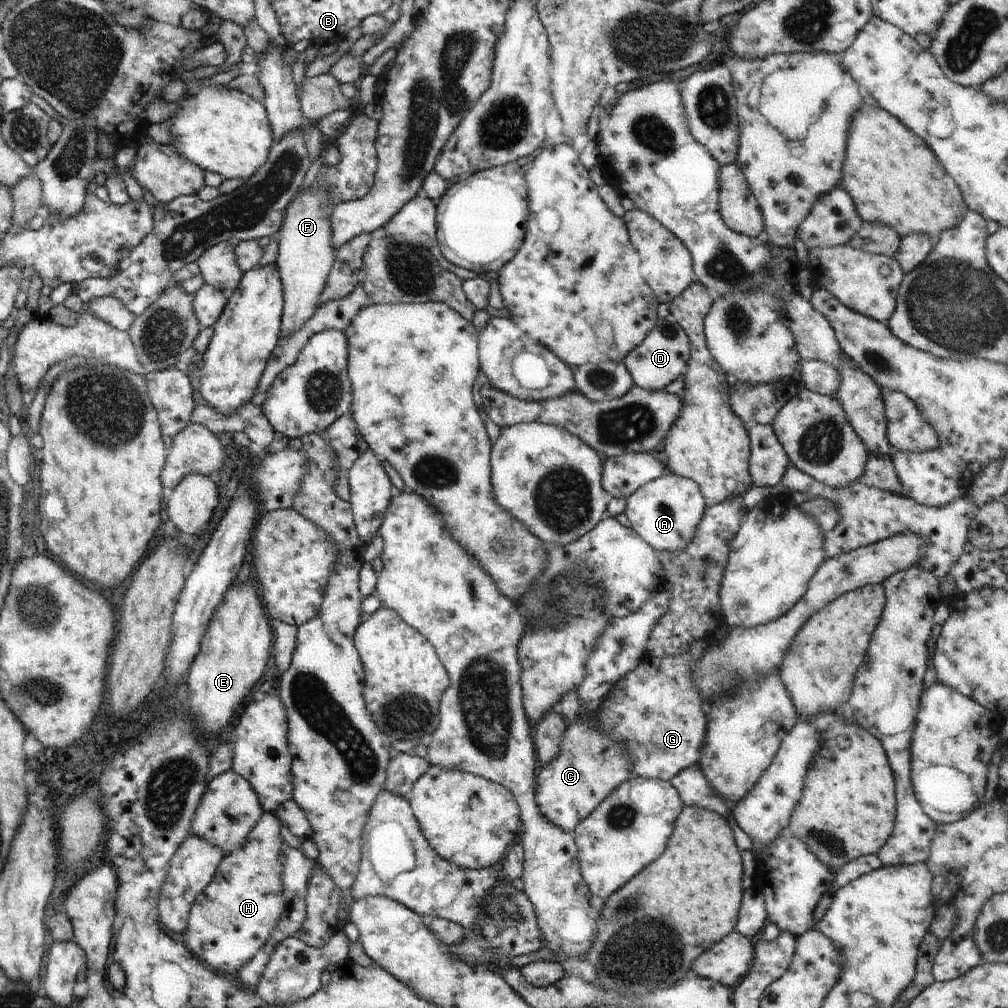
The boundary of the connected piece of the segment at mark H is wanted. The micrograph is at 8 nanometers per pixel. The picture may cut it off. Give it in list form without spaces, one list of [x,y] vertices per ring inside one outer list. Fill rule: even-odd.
[[[264,813],[260,820],[249,832],[247,839],[235,850],[229,852],[218,865],[212,882],[197,896],[187,920],[186,930],[183,932],[187,948],[204,965],[215,972],[228,975],[226,970],[238,972],[248,961],[251,961],[258,951],[269,941],[276,928],[278,919],[286,910],[286,899],[283,895],[281,861],[281,845],[283,839],[280,836],[279,818],[275,813]],[[214,904],[220,904],[222,910],[226,908],[226,914],[218,914],[216,920],[210,918],[210,908]]]

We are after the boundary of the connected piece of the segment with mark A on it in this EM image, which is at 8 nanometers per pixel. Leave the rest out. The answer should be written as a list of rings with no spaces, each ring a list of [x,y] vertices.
[[[666,472],[625,499],[625,514],[634,529],[656,551],[682,551],[695,537],[706,503],[693,480]]]

